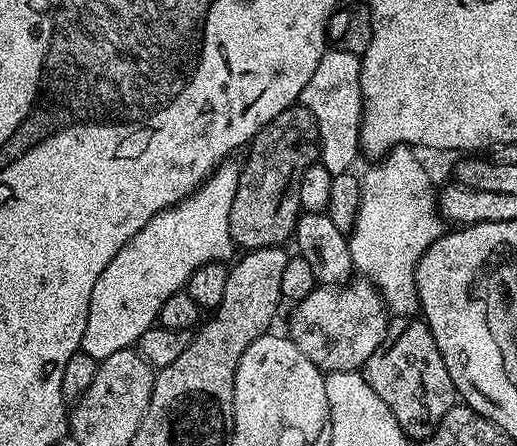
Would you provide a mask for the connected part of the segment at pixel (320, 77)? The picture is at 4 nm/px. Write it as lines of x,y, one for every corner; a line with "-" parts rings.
329,48
320,59
320,64
312,73
301,93
301,106
309,109
316,117
322,147
319,160
330,175
347,174
350,165
359,158
359,133
362,124
362,90
360,89
359,69
361,58
346,50

